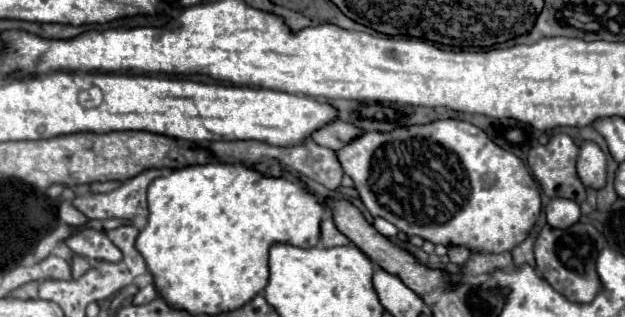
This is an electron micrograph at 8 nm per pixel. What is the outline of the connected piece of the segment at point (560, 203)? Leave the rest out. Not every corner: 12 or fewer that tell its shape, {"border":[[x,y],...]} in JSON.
{"border":[[552,198],[546,206],[550,226],[572,226],[580,206],[568,198]]}

